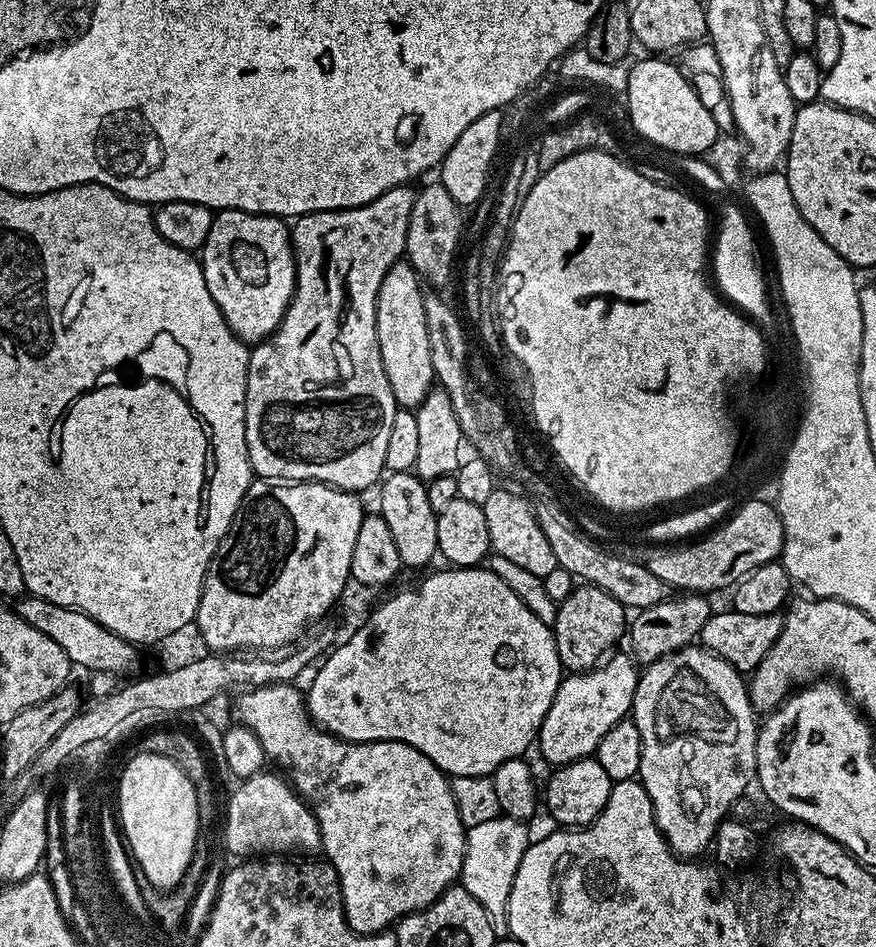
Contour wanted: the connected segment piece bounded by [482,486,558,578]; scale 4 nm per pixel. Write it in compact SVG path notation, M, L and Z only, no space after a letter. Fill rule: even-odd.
M498 486L490 494L490 498L486 498L486 502L482 505L486 514L486 530L490 530L490 542L492 543L491 551L502 558L510 558L510 562L522 566L522 570L530 570L530 574L543 578L550 574L558 565L554 558L554 550L550 550L550 542L546 540L546 534L542 534L542 526L540 520L536 516L536 508L531 504L528 505L522 497L516 492L504 486Z

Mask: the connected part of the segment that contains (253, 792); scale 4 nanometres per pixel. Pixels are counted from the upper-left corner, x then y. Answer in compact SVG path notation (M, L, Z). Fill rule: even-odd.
M263 772L241 781L228 802L226 846L230 853L240 856L238 858L320 848L320 824L312 809L281 775L274 774Z

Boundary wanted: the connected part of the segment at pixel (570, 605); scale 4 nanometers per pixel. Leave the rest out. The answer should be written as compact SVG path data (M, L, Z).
M581 583L573 587L569 596L558 604L556 620L550 627L556 640L561 669L572 674L589 672L605 659L609 650L617 647L615 644L619 642L623 632L625 635L626 610L620 605L618 598L610 598L606 590L598 590L598 586L593 584Z

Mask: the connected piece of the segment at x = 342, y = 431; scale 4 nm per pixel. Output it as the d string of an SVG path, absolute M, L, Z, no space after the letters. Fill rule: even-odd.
M405 186L386 190L386 194L374 198L374 202L363 204L357 208L342 208L339 212L311 212L299 217L291 225L292 252L296 256L296 289L276 331L268 339L255 345L248 357L246 446L248 447L248 457L252 463L252 471L257 477L273 482L331 484L333 488L343 488L345 492L359 493L360 488L368 488L372 483L375 485L385 475L386 445L390 439L390 425L394 423L394 414L398 405L390 390L386 370L382 366L382 354L376 333L376 299L378 298L378 286L382 286L382 278L386 278L386 270L390 270L390 266L394 266L397 260L405 255L406 230L410 226L410 210L415 201L413 189Z

